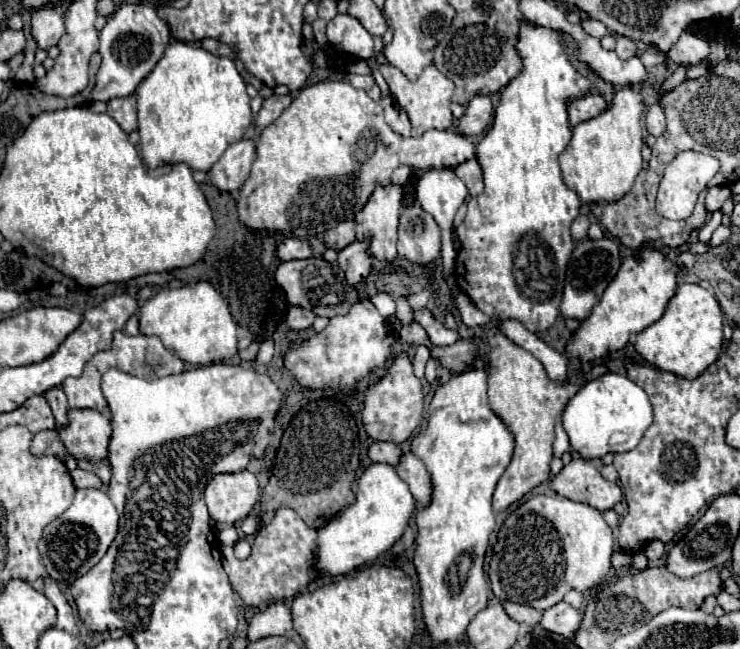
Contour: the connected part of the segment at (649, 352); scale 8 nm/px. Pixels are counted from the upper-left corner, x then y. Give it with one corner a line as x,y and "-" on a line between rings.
682,283
670,299
666,313
638,333
634,347
656,369
684,379
696,379
718,359
722,341
722,311
714,293
696,283

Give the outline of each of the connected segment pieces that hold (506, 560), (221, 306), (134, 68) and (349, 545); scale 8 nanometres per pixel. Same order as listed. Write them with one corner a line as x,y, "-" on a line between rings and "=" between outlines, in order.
536,495
524,505
514,509
498,531
498,541
494,545
494,555
490,561
490,583
492,591
500,601
524,603
538,611
546,611
560,603
564,593
570,589
586,591
596,587
602,577
610,571
612,557
612,529
602,519
602,513
590,505
570,501
560,495
=
200,281
196,285
161,288
148,299
140,311
140,333
156,335
164,341
166,349
172,349
182,361
192,365
220,363
238,353
235,323
226,299
210,283
=
122,3
116,13
108,19
106,27
100,31
100,55
102,65
96,75
96,85
88,97
88,101
110,101
112,97
132,95
138,83
154,69
160,61
164,47
170,41
168,25
156,15
152,7
142,3
130,5
=
372,463
358,481
356,503
344,507
318,529
312,571
318,577
338,577
374,561
402,537
412,513
414,497
394,467
388,463

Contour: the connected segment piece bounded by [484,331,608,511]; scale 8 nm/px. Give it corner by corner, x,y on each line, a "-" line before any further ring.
486,331
484,341
490,347
490,353
488,353
488,399
490,399
494,413
500,419
504,419
504,423
508,425
508,429
512,431
512,435
516,439
512,463
500,477
494,497
492,497
494,511
504,511
550,477
556,417
564,411
564,405
568,403
568,399
574,397
586,381
600,377
608,369
604,365
594,365
586,375
574,375
568,379
566,385
562,385
548,377
544,365
532,353
528,353
522,347
518,347
516,343
512,343
504,333

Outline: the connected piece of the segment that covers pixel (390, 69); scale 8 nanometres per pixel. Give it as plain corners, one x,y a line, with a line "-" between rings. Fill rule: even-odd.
382,63
380,65
380,73
384,75
386,83
390,85
390,91
392,91
392,97
394,101
400,105
400,109
404,109
410,117
410,123
412,123
412,135
418,137
420,133
428,131
428,129
448,129
452,127
452,111
450,111
450,97
454,93
454,83
442,75
436,65
428,65
416,81
408,81
406,75
396,69
394,65
390,63

